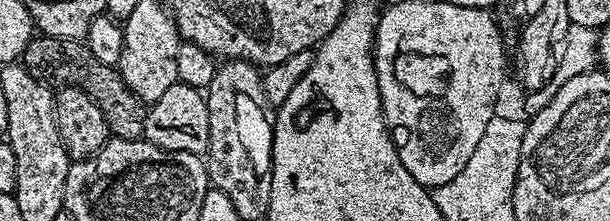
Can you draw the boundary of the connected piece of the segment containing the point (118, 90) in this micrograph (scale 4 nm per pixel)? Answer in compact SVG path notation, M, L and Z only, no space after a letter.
M33 35L22 57L24 68L34 78L49 86L82 90L102 110L109 133L118 140L139 140L144 135L146 106L126 86L119 71L111 64L98 62L87 43L57 36Z

